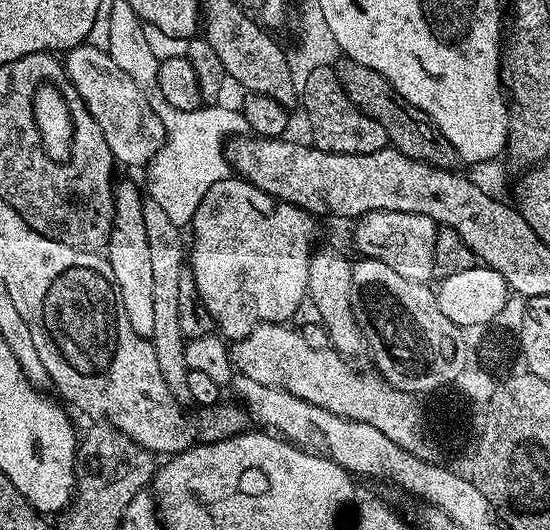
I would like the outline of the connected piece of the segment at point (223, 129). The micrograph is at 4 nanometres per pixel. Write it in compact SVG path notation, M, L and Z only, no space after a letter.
M153 102L153 111L165 129L165 142L147 167L147 194L155 204L159 204L159 208L163 208L163 212L167 212L171 224L176 226L188 227L211 186L230 177L231 167L225 158L225 143L230 136L244 135L247 127L240 109L228 110L221 105L205 104L200 110L183 112L179 108L171 108L171 104L166 102Z

